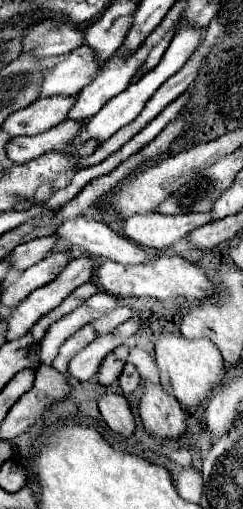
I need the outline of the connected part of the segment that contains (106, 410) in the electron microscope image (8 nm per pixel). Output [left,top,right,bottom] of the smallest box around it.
[98,394,134,436]

